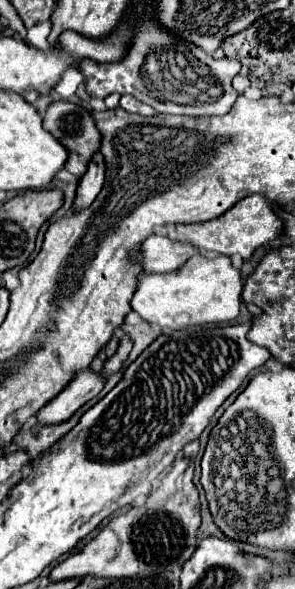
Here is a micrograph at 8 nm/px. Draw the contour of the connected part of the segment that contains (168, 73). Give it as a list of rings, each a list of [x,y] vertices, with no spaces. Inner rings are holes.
[[[147,19],[139,25],[139,33],[135,35],[135,45],[131,45],[129,55],[121,63],[95,63],[95,61],[81,61],[79,69],[87,77],[87,93],[91,97],[105,99],[111,93],[119,95],[133,95],[135,99],[151,105],[157,113],[169,115],[189,115],[189,117],[203,117],[203,115],[225,115],[231,111],[239,93],[233,89],[231,79],[239,73],[241,65],[235,59],[221,59],[215,61],[199,47],[191,45],[191,53],[185,49],[179,53],[179,41],[175,41],[169,33],[163,33],[155,21]]]

